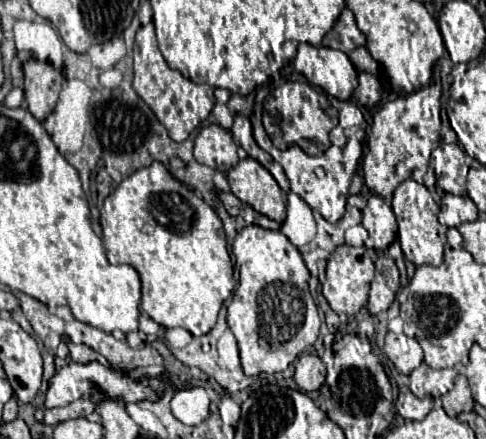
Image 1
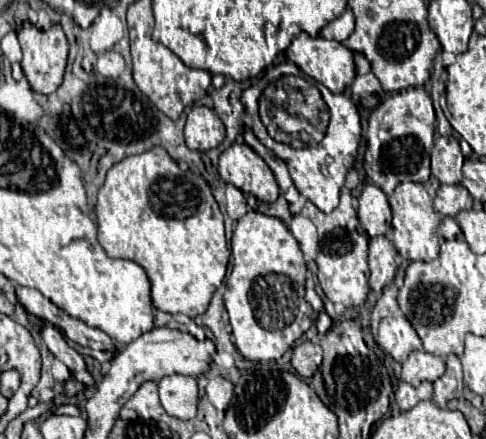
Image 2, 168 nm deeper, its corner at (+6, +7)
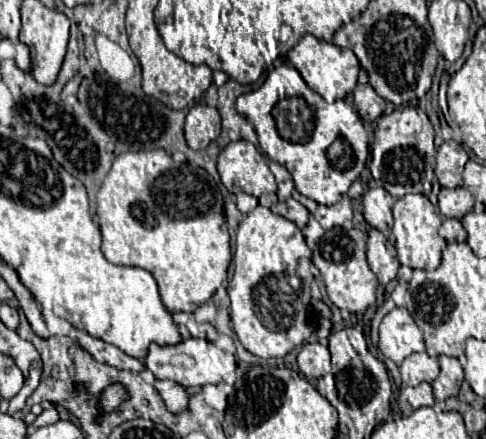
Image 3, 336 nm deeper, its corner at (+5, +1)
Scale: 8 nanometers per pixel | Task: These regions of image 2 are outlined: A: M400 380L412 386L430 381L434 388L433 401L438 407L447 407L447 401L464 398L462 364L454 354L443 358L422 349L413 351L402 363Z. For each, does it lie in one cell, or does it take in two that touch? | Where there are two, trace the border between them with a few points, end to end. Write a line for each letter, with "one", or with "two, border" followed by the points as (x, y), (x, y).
A: two, border (446, 358), (444, 372), (433, 383)

